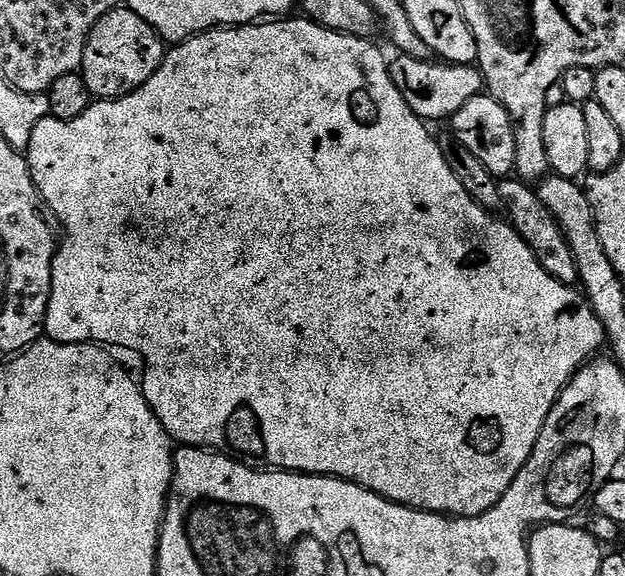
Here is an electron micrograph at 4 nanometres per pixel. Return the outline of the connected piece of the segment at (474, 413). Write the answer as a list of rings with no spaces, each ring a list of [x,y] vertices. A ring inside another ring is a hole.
[[[267,19],[267,20],[264,20],[264,21],[263,21],[263,22],[262,22],[262,23],[252,23],[252,24],[249,24],[249,25],[236,25],[236,26],[234,26],[234,27],[220,27],[220,28],[217,28],[217,29],[208,29],[208,30],[207,30],[207,32],[206,32],[206,33],[196,33],[196,34],[195,34],[195,36],[194,36],[194,37],[189,37],[189,38],[187,38],[187,40],[186,40],[186,41],[184,41],[184,42],[182,42],[182,43],[179,43],[179,44],[176,44],[176,45],[175,45],[175,46],[174,46],[174,47],[171,47],[171,48],[168,48],[168,49],[167,49],[167,50],[166,50],[166,53],[165,53],[165,56],[164,56],[164,59],[163,59],[163,61],[162,61],[162,63],[160,63],[160,64],[159,64],[159,69],[158,69],[158,71],[157,71],[157,72],[156,72],[156,73],[154,73],[154,74],[153,74],[153,76],[151,76],[151,78],[149,78],[149,80],[147,80],[147,81],[146,81],[146,82],[145,82],[145,83],[144,83],[144,85],[142,85],[142,87],[141,87],[141,88],[139,88],[139,89],[138,89],[138,90],[137,90],[137,91],[133,91],[133,92],[132,92],[132,93],[130,93],[130,94],[129,94],[129,95],[125,95],[125,96],[124,96],[124,97],[117,97],[117,98],[114,98],[114,99],[99,99],[99,100],[96,100],[96,101],[95,101],[95,102],[94,102],[94,103],[93,103],[93,104],[92,104],[92,105],[91,105],[91,106],[90,106],[90,107],[89,107],[89,108],[87,108],[87,110],[86,110],[86,111],[85,111],[85,115],[81,115],[81,116],[80,116],[80,117],[78,117],[78,118],[77,118],[77,119],[73,119],[73,120],[72,120],[72,121],[62,121],[62,120],[61,120],[61,119],[57,119],[57,118],[56,118],[56,117],[52,117],[52,116],[50,116],[50,115],[49,115],[49,116],[48,116],[48,117],[46,117],[46,118],[45,118],[45,119],[41,119],[41,123],[37,123],[37,127],[33,127],[33,139],[29,139],[29,147],[28,147],[28,148],[27,148],[27,149],[26,149],[26,150],[25,150],[25,156],[26,156],[26,158],[27,158],[27,165],[28,165],[28,166],[29,166],[29,167],[30,167],[30,169],[31,169],[31,178],[33,178],[33,180],[35,180],[35,185],[36,185],[36,187],[37,187],[37,188],[39,188],[39,196],[40,196],[40,197],[42,197],[42,198],[43,198],[43,203],[44,203],[44,206],[46,206],[46,208],[47,208],[47,209],[48,209],[48,210],[50,210],[50,212],[51,212],[51,209],[52,209],[52,211],[53,211],[53,212],[55,212],[55,217],[56,217],[56,218],[55,218],[55,217],[54,217],[54,220],[55,220],[55,221],[56,221],[56,222],[58,222],[58,224],[59,224],[59,225],[60,225],[60,226],[61,226],[61,229],[62,229],[62,225],[61,225],[61,224],[63,224],[63,229],[64,229],[64,231],[65,231],[65,232],[67,232],[67,238],[65,238],[65,239],[64,239],[64,241],[63,241],[63,238],[62,238],[62,241],[61,241],[61,244],[60,244],[60,245],[59,245],[59,246],[58,246],[58,249],[57,249],[57,252],[56,252],[56,255],[55,255],[55,258],[54,258],[54,259],[53,259],[53,275],[52,275],[52,276],[51,276],[51,298],[50,298],[50,299],[49,299],[49,303],[48,303],[48,304],[47,304],[47,323],[46,323],[46,326],[45,326],[45,333],[46,333],[46,336],[47,336],[47,337],[48,337],[48,338],[50,338],[50,340],[53,340],[53,341],[56,341],[56,342],[57,342],[57,343],[77,343],[77,344],[78,344],[78,345],[85,345],[85,344],[88,344],[88,343],[94,343],[94,344],[96,344],[96,345],[102,345],[102,346],[104,346],[104,347],[112,347],[112,346],[111,346],[111,345],[116,345],[116,347],[117,347],[117,348],[119,348],[119,349],[128,349],[128,351],[129,351],[129,352],[131,352],[131,353],[140,353],[140,355],[141,355],[141,356],[143,356],[143,365],[144,365],[144,367],[145,367],[145,368],[147,368],[147,370],[145,370],[145,371],[144,371],[144,373],[143,373],[143,377],[142,377],[142,376],[141,376],[141,388],[142,388],[142,391],[143,391],[143,394],[144,394],[144,395],[145,395],[145,399],[146,399],[146,400],[147,400],[147,402],[148,402],[148,403],[149,403],[149,407],[150,407],[150,408],[151,408],[151,410],[153,410],[153,412],[154,412],[154,413],[155,413],[155,414],[156,414],[156,415],[157,415],[157,419],[158,419],[158,420],[159,420],[159,421],[160,421],[160,423],[162,423],[162,424],[163,424],[163,426],[164,426],[164,427],[165,427],[165,431],[166,431],[166,432],[167,432],[167,434],[169,434],[169,435],[170,435],[170,437],[171,437],[171,440],[172,440],[172,442],[175,442],[175,443],[178,443],[178,444],[179,444],[179,445],[180,445],[180,446],[183,446],[183,447],[190,447],[190,448],[193,448],[193,449],[205,449],[205,450],[208,450],[208,451],[214,451],[214,452],[217,452],[217,453],[221,453],[221,454],[224,454],[224,455],[230,455],[230,456],[232,456],[232,457],[234,457],[234,458],[236,458],[236,459],[246,459],[246,460],[247,460],[247,461],[248,461],[248,462],[251,462],[251,463],[254,463],[254,464],[255,464],[255,465],[256,465],[256,466],[259,466],[259,467],[266,467],[266,468],[267,468],[267,469],[268,469],[268,470],[271,470],[271,471],[286,471],[286,472],[288,472],[288,473],[313,473],[313,474],[316,474],[316,475],[318,475],[318,476],[321,476],[321,477],[339,477],[339,478],[340,478],[340,479],[341,479],[341,480],[343,480],[343,481],[351,481],[351,482],[353,482],[353,483],[354,483],[354,484],[355,484],[355,485],[360,485],[360,486],[361,486],[361,487],[365,487],[365,488],[366,488],[366,489],[368,489],[368,490],[369,490],[369,491],[373,491],[373,492],[374,492],[374,493],[376,493],[376,494],[377,494],[377,495],[381,495],[381,496],[382,496],[382,497],[384,497],[384,499],[385,499],[385,500],[386,500],[386,501],[396,501],[396,502],[397,502],[397,503],[398,503],[398,504],[399,504],[399,505],[405,505],[405,506],[407,506],[407,508],[409,508],[409,509],[418,509],[418,510],[420,510],[420,511],[422,511],[422,512],[425,512],[425,513],[441,513],[441,514],[444,514],[444,515],[450,515],[450,516],[452,516],[452,517],[454,517],[454,518],[457,518],[457,517],[476,517],[476,516],[477,516],[477,515],[481,515],[481,514],[482,514],[482,513],[484,513],[484,512],[485,512],[485,511],[489,511],[489,510],[490,510],[490,509],[491,509],[491,508],[492,508],[492,507],[493,507],[493,506],[495,506],[495,505],[496,505],[496,504],[497,504],[497,503],[498,503],[498,501],[500,501],[500,500],[501,500],[501,499],[502,499],[502,497],[503,497],[503,496],[504,496],[504,495],[505,495],[505,491],[509,491],[509,487],[510,487],[510,486],[511,486],[511,484],[512,484],[512,483],[513,483],[513,479],[517,479],[517,475],[518,475],[518,474],[519,474],[519,472],[520,472],[520,471],[521,471],[521,467],[525,467],[525,463],[526,463],[526,462],[527,462],[527,460],[528,460],[528,459],[529,459],[529,455],[530,455],[530,454],[531,454],[531,453],[532,453],[532,452],[533,452],[533,451],[534,451],[534,450],[535,450],[535,444],[536,444],[536,443],[537,443],[537,439],[538,439],[538,438],[539,438],[539,436],[540,436],[540,435],[541,435],[541,427],[545,427],[545,419],[546,419],[546,418],[547,418],[547,416],[548,416],[548,415],[549,415],[549,411],[550,411],[550,410],[551,410],[551,408],[553,408],[553,406],[555,406],[555,404],[556,404],[556,403],[557,403],[557,399],[558,399],[558,398],[559,398],[559,397],[560,397],[560,395],[561,395],[561,394],[562,394],[562,393],[563,393],[563,388],[564,388],[564,387],[566,387],[566,385],[567,385],[567,384],[569,384],[569,383],[570,383],[570,381],[572,381],[572,379],[574,379],[574,377],[575,377],[575,375],[576,375],[576,373],[578,373],[578,372],[579,372],[579,370],[580,370],[580,369],[582,369],[582,368],[583,368],[583,366],[584,366],[584,365],[586,365],[586,364],[588,364],[588,362],[590,362],[590,361],[591,361],[591,360],[592,360],[592,358],[594,358],[594,357],[595,357],[595,356],[596,356],[596,354],[598,354],[598,353],[595,353],[595,352],[597,352],[597,351],[598,351],[598,349],[599,349],[599,348],[601,348],[601,347],[602,347],[602,345],[603,345],[603,348],[604,348],[604,345],[605,345],[605,342],[606,342],[606,341],[607,341],[607,332],[605,332],[605,330],[604,330],[604,329],[603,329],[603,324],[602,324],[602,323],[601,323],[601,319],[597,319],[597,315],[596,315],[596,314],[595,314],[595,312],[594,312],[594,311],[593,311],[593,307],[592,307],[592,306],[591,306],[591,304],[590,304],[590,303],[589,303],[589,302],[587,302],[587,301],[586,301],[586,299],[581,299],[581,297],[580,297],[580,294],[579,294],[579,293],[578,293],[578,292],[576,292],[576,290],[575,290],[575,289],[574,289],[574,288],[572,288],[572,286],[570,286],[570,285],[562,285],[562,284],[561,284],[561,283],[557,283],[557,279],[553,279],[553,275],[549,275],[549,271],[545,271],[545,267],[541,267],[541,263],[537,263],[537,259],[536,259],[536,258],[535,258],[535,256],[534,256],[534,255],[533,255],[533,251],[532,251],[532,250],[531,250],[531,248],[530,248],[530,247],[529,247],[529,243],[525,243],[525,239],[521,239],[521,235],[517,235],[517,231],[516,231],[516,230],[515,230],[515,229],[514,229],[514,227],[512,227],[512,225],[510,225],[510,224],[509,224],[509,223],[508,223],[508,222],[507,222],[507,221],[506,221],[506,220],[503,220],[503,219],[500,219],[500,221],[498,221],[498,219],[497,219],[497,218],[495,218],[495,217],[498,217],[498,216],[495,216],[495,215],[492,215],[492,214],[491,214],[491,213],[490,213],[490,212],[488,212],[488,210],[486,210],[486,209],[482,209],[482,207],[480,207],[480,205],[479,205],[479,204],[478,204],[478,203],[476,203],[476,202],[475,202],[475,200],[473,200],[473,198],[471,198],[471,196],[470,196],[470,195],[469,195],[469,191],[465,191],[465,187],[461,187],[461,179],[457,179],[457,175],[456,175],[456,174],[455,174],[455,172],[454,172],[454,171],[453,171],[453,167],[449,167],[449,163],[445,163],[445,155],[444,155],[444,154],[443,154],[443,147],[442,147],[442,144],[440,144],[440,142],[439,142],[439,141],[438,141],[438,140],[437,140],[437,137],[436,137],[436,141],[435,141],[435,137],[434,137],[434,135],[433,135],[433,134],[431,134],[431,133],[430,133],[430,131],[429,131],[429,130],[427,130],[427,129],[430,129],[430,128],[429,128],[429,125],[428,125],[428,122],[426,122],[426,121],[424,121],[424,120],[423,120],[423,118],[421,118],[421,117],[418,117],[418,115],[416,115],[416,113],[415,113],[415,112],[414,112],[414,111],[413,111],[413,107],[409,107],[409,103],[405,103],[405,98],[403,98],[403,97],[402,97],[402,96],[401,96],[401,91],[397,91],[397,83],[393,83],[393,79],[392,79],[392,78],[391,78],[391,66],[390,66],[390,64],[389,64],[389,57],[386,57],[386,55],[385,55],[385,54],[383,54],[383,53],[382,53],[382,51],[381,51],[381,50],[379,50],[379,49],[378,49],[378,47],[377,47],[377,46],[375,46],[375,45],[374,45],[374,43],[373,43],[373,42],[374,42],[374,40],[371,40],[371,39],[368,39],[368,38],[365,38],[365,37],[354,37],[354,36],[353,36],[353,35],[349,35],[349,34],[348,34],[348,33],[338,33],[338,32],[337,32],[337,31],[333,31],[333,30],[332,30],[332,29],[326,29],[326,28],[325,28],[325,26],[324,26],[324,25],[319,25],[319,24],[318,24],[318,23],[317,23],[317,22],[315,22],[315,21],[312,21],[312,20],[310,20],[310,19],[302,19],[302,20],[303,20],[303,21],[287,21],[287,20],[291,20],[291,19]]]

